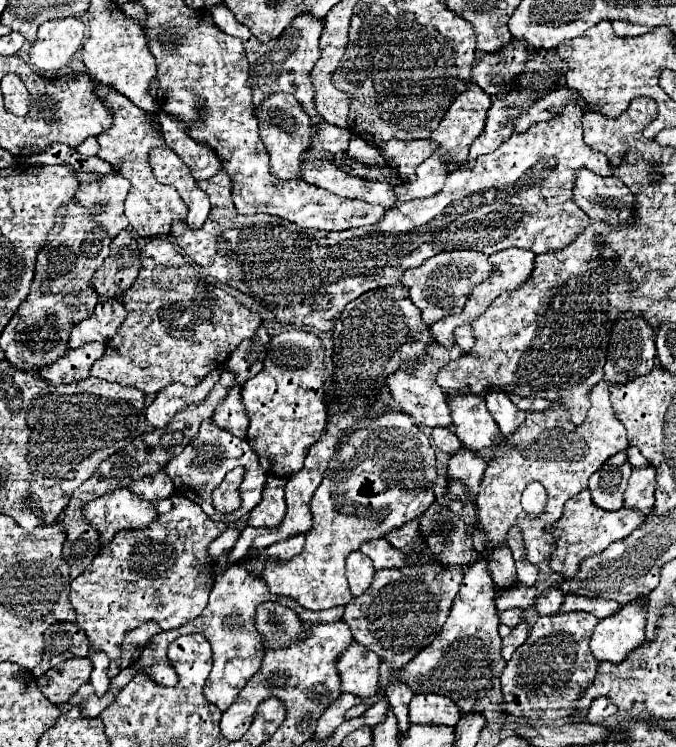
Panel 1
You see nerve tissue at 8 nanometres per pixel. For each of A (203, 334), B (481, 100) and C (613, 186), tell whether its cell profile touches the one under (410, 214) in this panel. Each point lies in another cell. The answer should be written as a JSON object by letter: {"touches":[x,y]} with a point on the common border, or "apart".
{"A":{"touches":[204,271]},"B":{"touches":[426,197]},"C":{"touches":[573,184]}}

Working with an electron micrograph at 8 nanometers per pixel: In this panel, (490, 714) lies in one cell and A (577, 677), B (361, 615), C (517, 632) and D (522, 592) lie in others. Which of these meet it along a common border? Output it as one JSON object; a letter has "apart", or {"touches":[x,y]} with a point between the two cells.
{"A":{"touches":[502,691]},"B":{"touches":[430,641]},"C":{"touches":[501,644]},"D":{"touches":[495,600]}}

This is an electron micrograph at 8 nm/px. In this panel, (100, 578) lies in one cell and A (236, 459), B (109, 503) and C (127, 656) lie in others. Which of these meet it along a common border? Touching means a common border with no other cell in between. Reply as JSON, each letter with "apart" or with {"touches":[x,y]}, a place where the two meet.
{"A":{"touches":[201,508]},"B":{"touches":[131,529]},"C":{"touches":[131,630]}}

